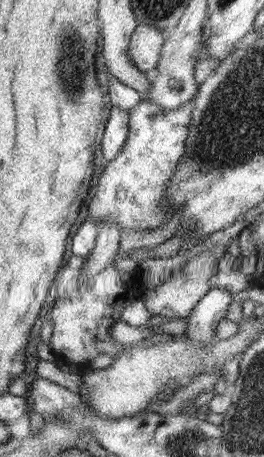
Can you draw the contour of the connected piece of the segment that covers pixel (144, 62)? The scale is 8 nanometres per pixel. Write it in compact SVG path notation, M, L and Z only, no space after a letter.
M139 23L128 42L132 61L146 73L153 74L156 69L165 34L153 25Z

